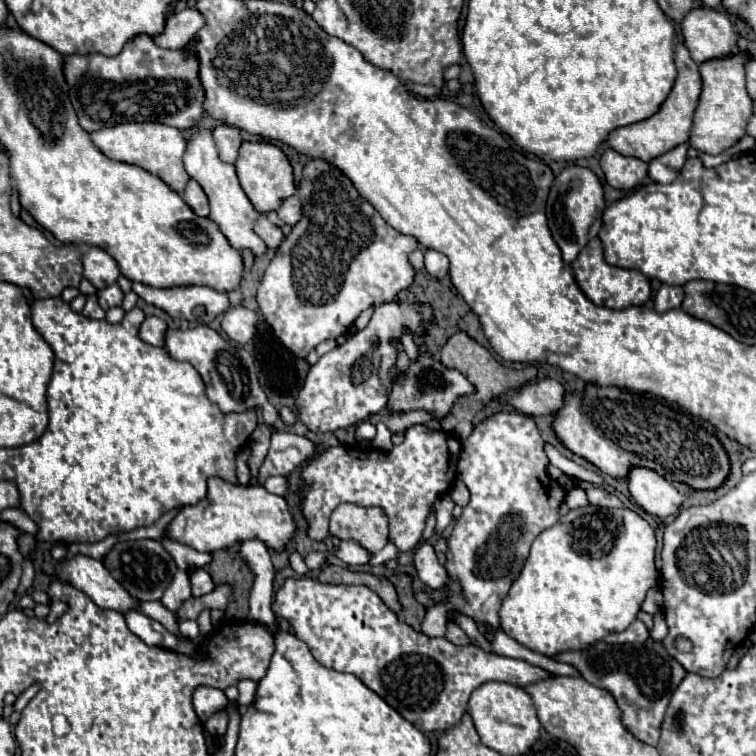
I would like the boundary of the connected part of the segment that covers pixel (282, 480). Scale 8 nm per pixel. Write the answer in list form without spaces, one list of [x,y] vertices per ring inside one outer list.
[[[272,476],[266,480],[264,488],[272,494],[278,494],[278,496],[286,496],[290,492],[290,482],[286,480],[286,476]]]

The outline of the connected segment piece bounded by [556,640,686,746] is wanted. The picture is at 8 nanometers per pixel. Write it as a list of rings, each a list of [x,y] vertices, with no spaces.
[[[646,640],[642,644],[622,646],[596,642],[586,646],[584,650],[562,652],[556,658],[578,668],[582,678],[586,678],[590,684],[610,690],[622,710],[622,722],[628,726],[628,730],[638,740],[656,746],[670,696],[678,688],[678,682],[682,682],[682,678],[686,676],[686,670],[666,652],[660,642]]]

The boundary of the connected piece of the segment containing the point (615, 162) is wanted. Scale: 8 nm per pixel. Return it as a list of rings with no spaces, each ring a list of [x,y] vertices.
[[[606,148],[606,152],[600,158],[600,166],[604,170],[606,182],[616,190],[634,190],[648,176],[646,162],[622,156],[612,148]]]

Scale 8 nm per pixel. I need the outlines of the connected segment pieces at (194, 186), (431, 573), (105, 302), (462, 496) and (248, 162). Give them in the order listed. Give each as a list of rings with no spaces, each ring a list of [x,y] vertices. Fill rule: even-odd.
[[[190,180],[184,192],[184,202],[198,214],[198,216],[208,216],[208,198],[204,194],[204,190],[200,188],[200,184],[196,180]]]
[[[422,540],[416,548],[414,548],[414,566],[418,570],[420,580],[428,586],[428,588],[442,588],[448,582],[448,574],[446,568],[438,564],[438,558],[434,554],[434,548],[430,542]]]
[[[118,284],[108,286],[106,290],[98,290],[96,294],[98,294],[98,304],[102,306],[102,310],[108,310],[112,306],[120,306],[122,298],[124,298],[124,294],[122,294],[122,290],[120,290]]]
[[[456,480],[456,482],[452,484],[450,496],[452,496],[452,500],[454,500],[458,506],[466,506],[468,500],[470,500],[470,492],[468,492],[468,488],[460,488],[460,480]]]
[[[242,142],[240,154],[238,154],[238,160],[234,166],[236,166],[238,178],[242,180],[242,190],[246,192],[252,206],[262,214],[270,212],[270,210],[278,210],[282,200],[286,200],[288,196],[292,196],[296,192],[292,166],[290,166],[286,154],[270,142]]]

